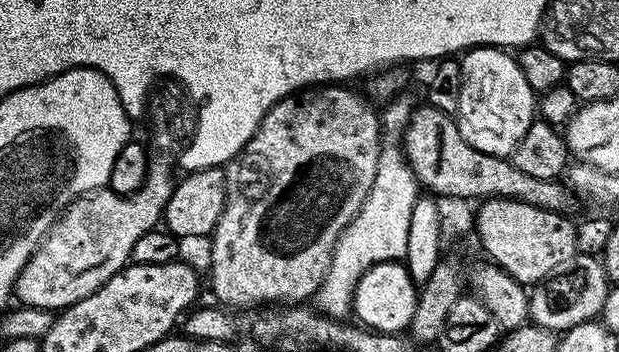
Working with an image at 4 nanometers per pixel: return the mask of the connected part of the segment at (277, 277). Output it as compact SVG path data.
M312 86L299 94L279 100L266 118L262 118L260 128L246 142L246 146L237 154L235 160L227 165L228 181L226 182L226 202L222 210L222 218L218 218L218 226L212 231L212 292L221 305L232 310L240 308L259 309L261 306L300 306L311 301L319 288L324 285L324 275L334 254L334 246L340 235L350 226L358 210L362 210L362 202L366 202L366 194L374 186L374 174L378 174L380 149L382 147L382 120L374 109L368 108L369 101L351 92L348 86Z

